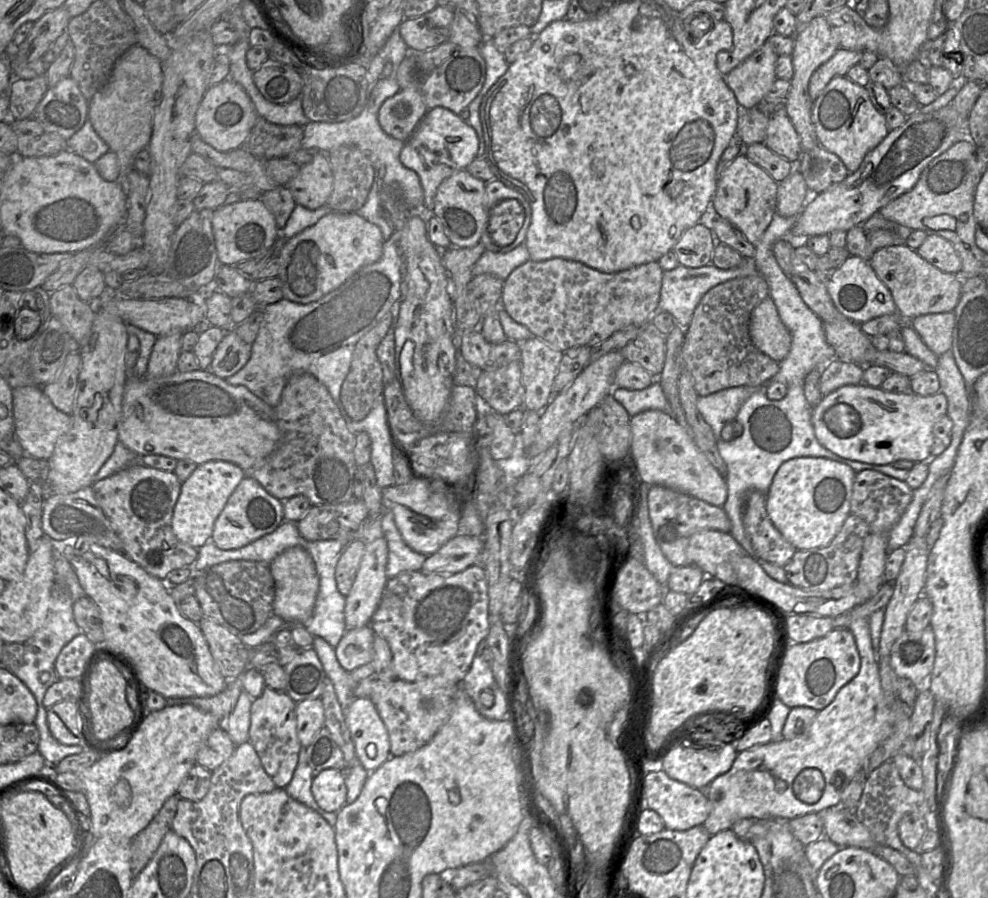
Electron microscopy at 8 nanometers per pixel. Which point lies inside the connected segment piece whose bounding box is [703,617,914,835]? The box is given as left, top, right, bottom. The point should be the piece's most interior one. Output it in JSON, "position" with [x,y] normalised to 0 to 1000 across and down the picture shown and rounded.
{"position":[796,867]}

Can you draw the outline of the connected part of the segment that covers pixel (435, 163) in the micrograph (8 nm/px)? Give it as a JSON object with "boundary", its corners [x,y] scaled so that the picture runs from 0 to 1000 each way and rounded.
{"boundary":[[[447,118],[433,121],[430,130],[405,170],[407,183],[420,190],[429,215],[429,231],[426,238],[432,242],[433,265],[444,277],[456,275],[445,245],[437,238],[439,220],[448,200],[463,190],[470,189],[483,175],[485,156],[480,143],[470,133]]]}

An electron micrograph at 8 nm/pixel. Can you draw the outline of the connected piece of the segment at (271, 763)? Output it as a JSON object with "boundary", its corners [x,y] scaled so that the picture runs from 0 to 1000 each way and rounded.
{"boundary":[[[268,765],[266,772],[255,780],[253,791],[252,826],[260,837],[265,853],[278,875],[287,879],[297,865],[305,829],[301,821],[300,782],[288,769]]]}

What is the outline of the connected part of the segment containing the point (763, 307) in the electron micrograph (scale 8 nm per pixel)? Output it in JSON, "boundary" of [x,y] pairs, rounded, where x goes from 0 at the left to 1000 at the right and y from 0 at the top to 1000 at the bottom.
{"boundary":[[[779,330],[771,334],[761,346],[758,360],[759,376],[763,385],[789,404],[801,388],[801,372],[790,357]]]}

